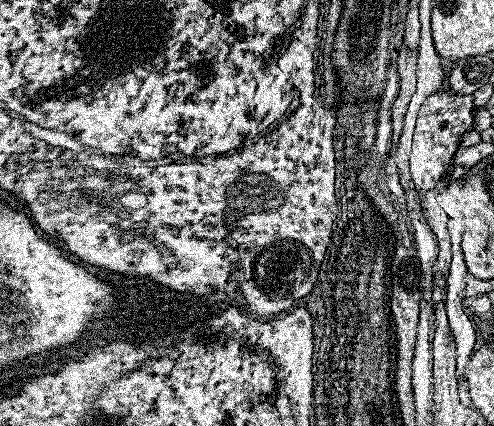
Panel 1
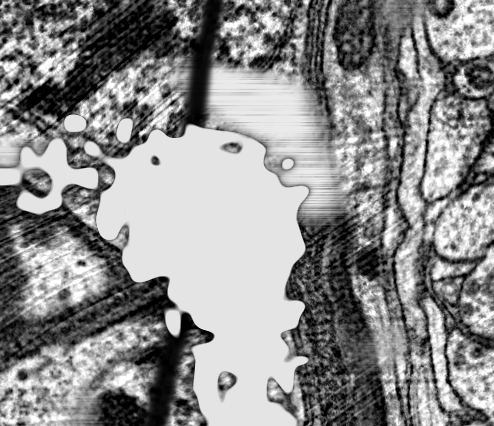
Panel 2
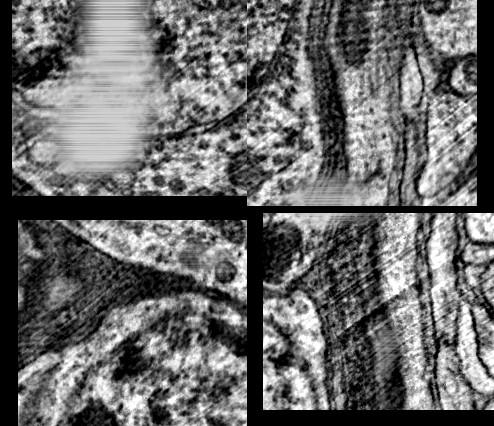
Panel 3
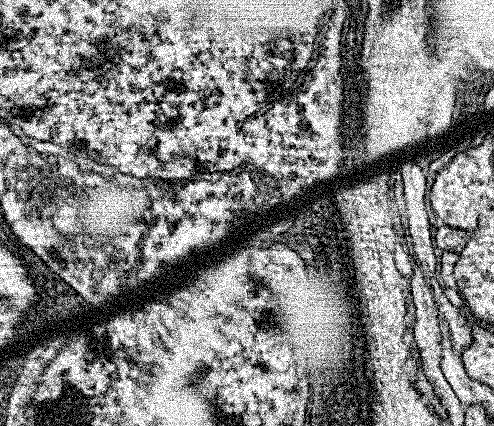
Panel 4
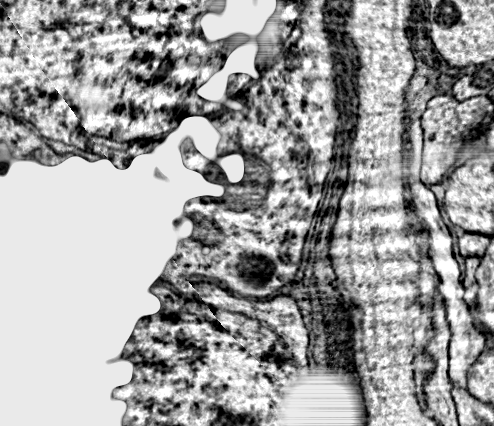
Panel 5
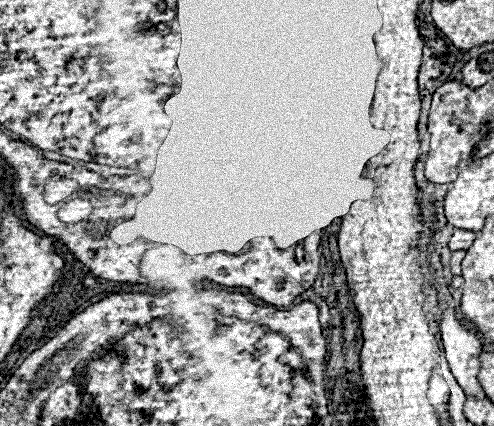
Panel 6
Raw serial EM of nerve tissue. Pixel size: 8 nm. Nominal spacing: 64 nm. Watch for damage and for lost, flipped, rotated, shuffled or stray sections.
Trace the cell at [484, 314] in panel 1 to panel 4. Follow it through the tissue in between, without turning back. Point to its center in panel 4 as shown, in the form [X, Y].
[449, 259]

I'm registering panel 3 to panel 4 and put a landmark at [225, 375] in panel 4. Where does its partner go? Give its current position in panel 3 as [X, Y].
[238, 396]

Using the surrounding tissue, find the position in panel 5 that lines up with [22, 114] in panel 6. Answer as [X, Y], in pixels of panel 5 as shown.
[25, 99]

